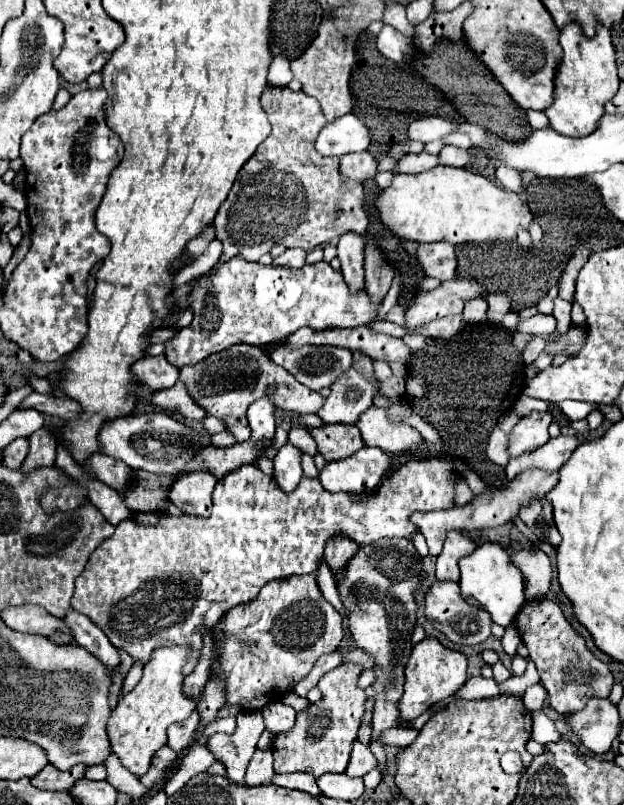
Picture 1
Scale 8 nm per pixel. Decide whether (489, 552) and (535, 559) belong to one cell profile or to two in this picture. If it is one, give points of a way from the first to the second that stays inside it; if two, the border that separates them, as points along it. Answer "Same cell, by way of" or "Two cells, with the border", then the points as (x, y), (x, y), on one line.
Two cells, with the border (509, 550), (512, 562), (519, 568), (520, 574), (523, 574), (526, 584), (526, 600)

